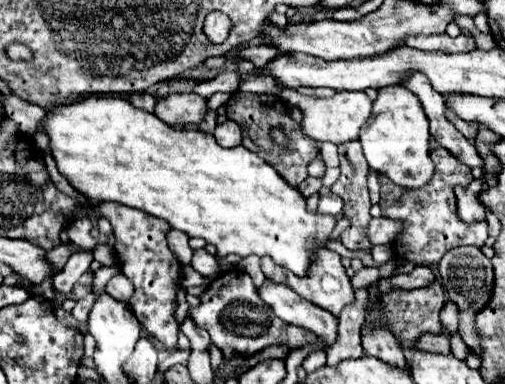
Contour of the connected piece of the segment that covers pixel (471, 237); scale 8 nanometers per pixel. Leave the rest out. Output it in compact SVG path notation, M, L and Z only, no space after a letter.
M446 149L435 150L431 153L431 159L437 165L437 175L433 175L431 183L421 187L421 189L403 189L385 179L385 175L379 177L381 183L381 201L379 207L385 217L399 219L403 221L403 233L399 237L401 245L395 245L393 251L397 257L411 261L415 265L435 265L441 261L441 257L461 245L475 245L481 247L487 241L487 223L475 223L475 225L465 225L457 213L455 213L455 195L453 189L455 185L469 185L473 181L471 169L465 167L463 163L457 163Z

